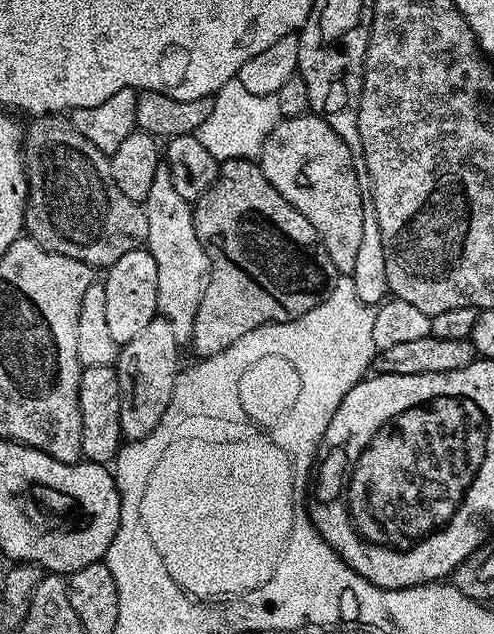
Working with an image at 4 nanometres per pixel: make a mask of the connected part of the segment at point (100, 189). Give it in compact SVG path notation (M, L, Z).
M36 116L23 131L24 169L28 171L28 206L24 209L24 228L42 248L82 260L93 268L107 268L126 252L141 249L148 240L148 221L143 205L126 196L110 176L109 155L104 154L82 132L72 127L71 121L60 116Z

